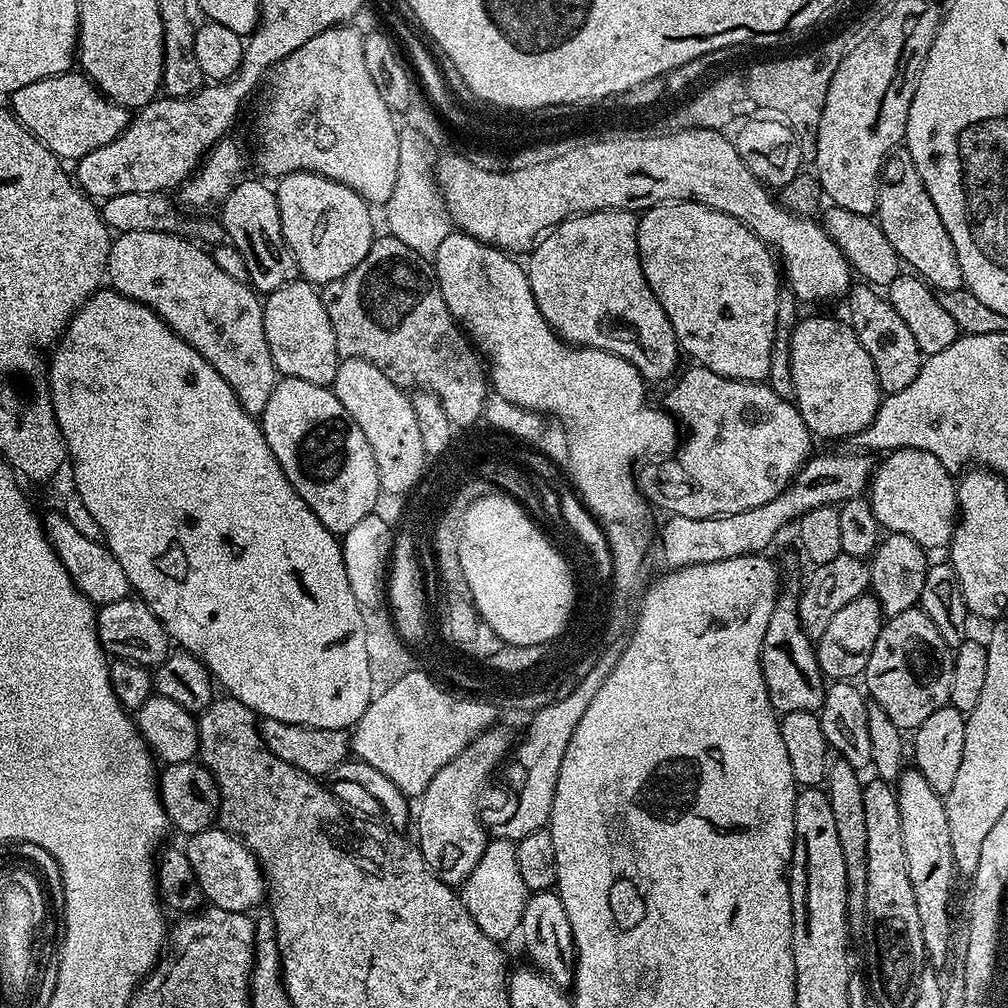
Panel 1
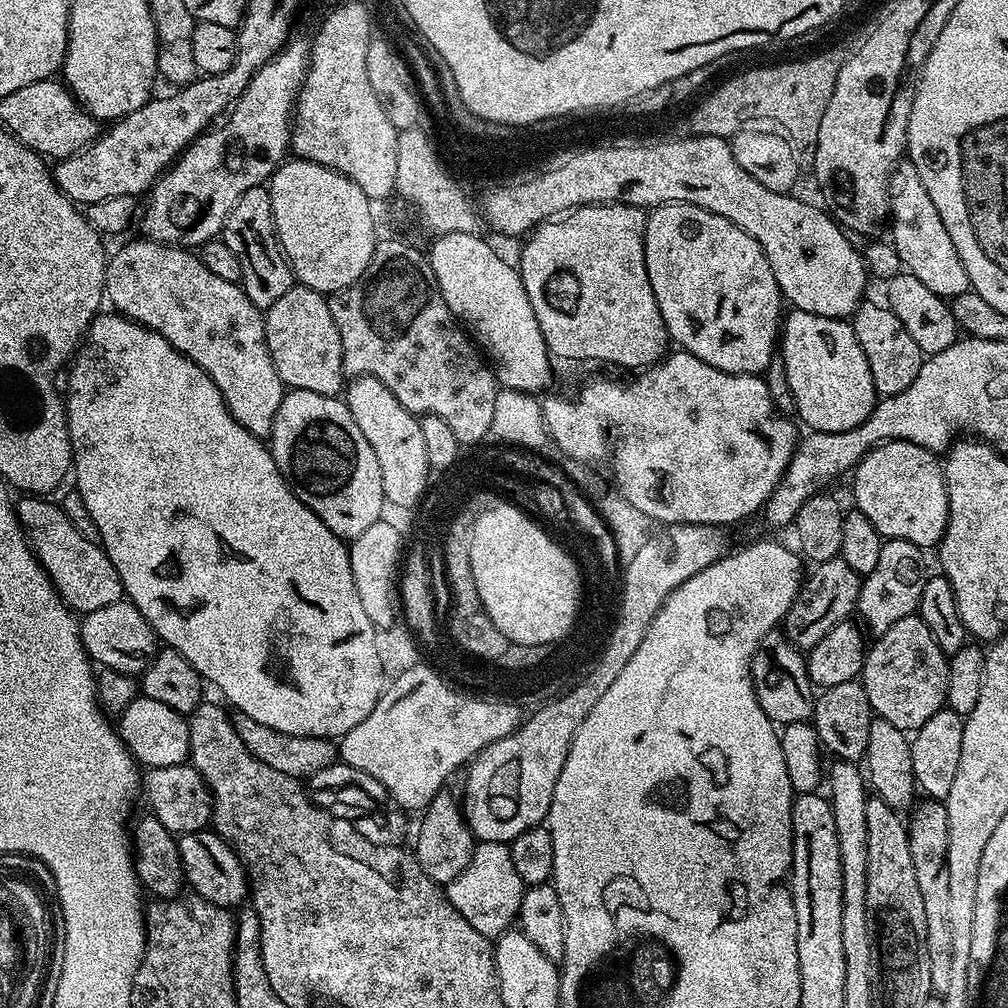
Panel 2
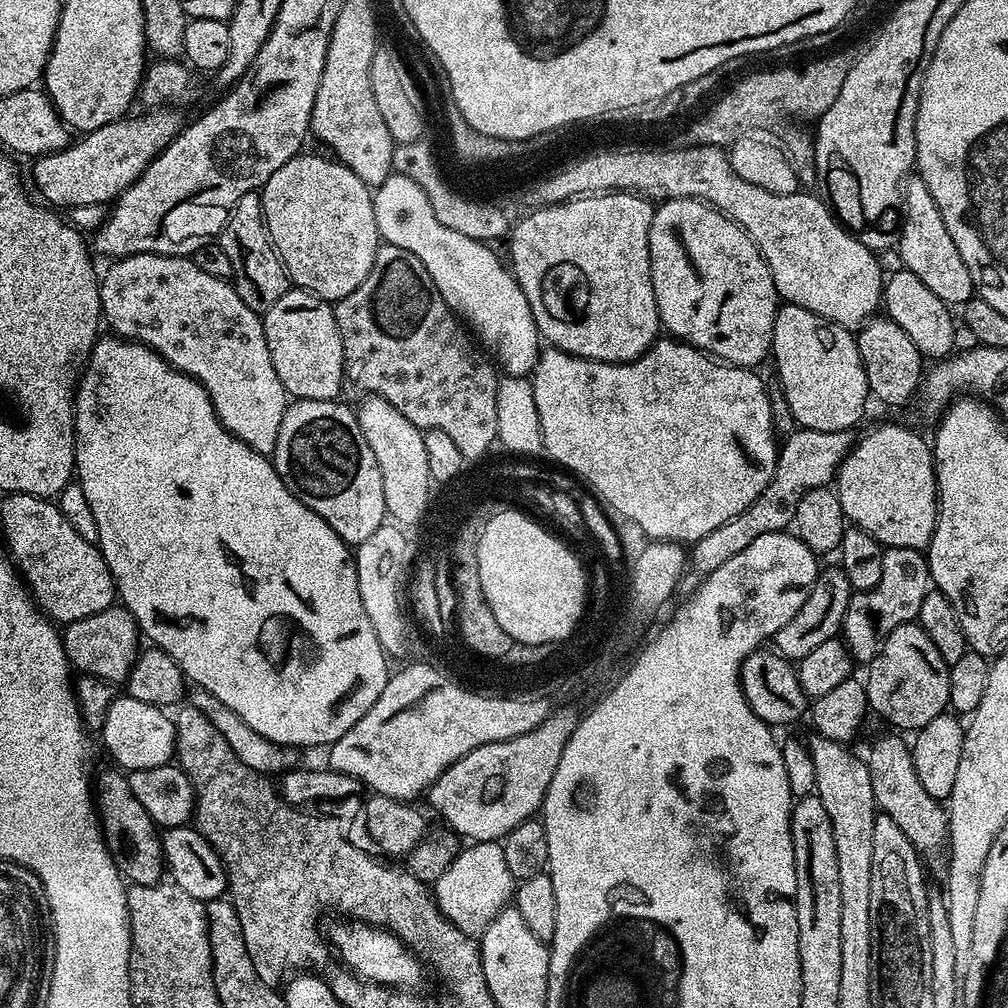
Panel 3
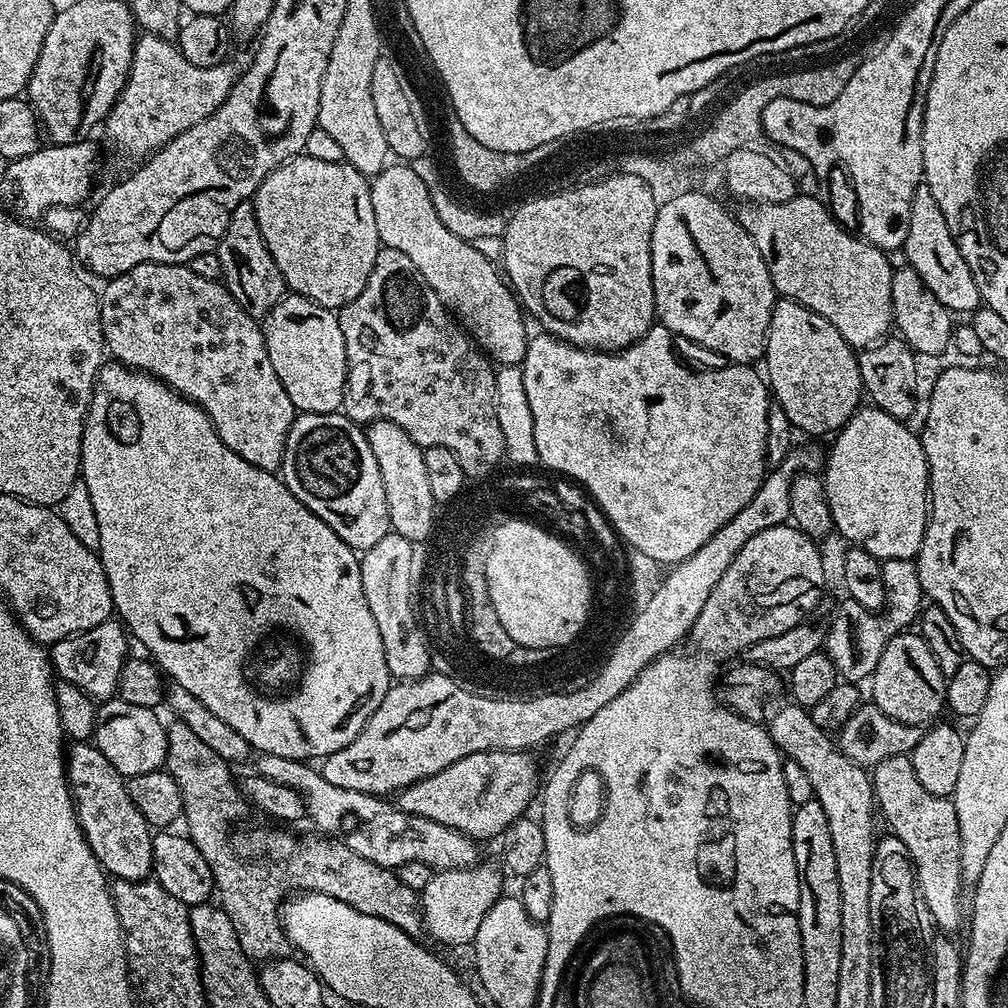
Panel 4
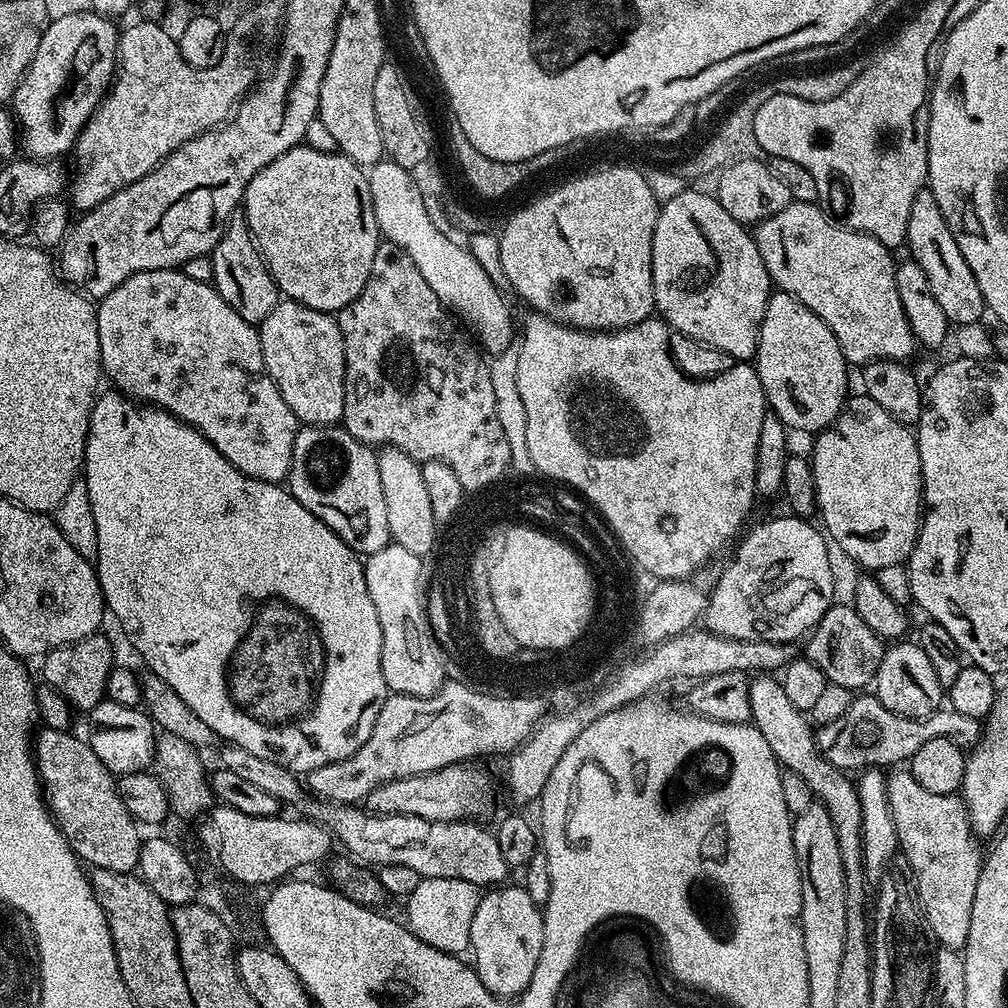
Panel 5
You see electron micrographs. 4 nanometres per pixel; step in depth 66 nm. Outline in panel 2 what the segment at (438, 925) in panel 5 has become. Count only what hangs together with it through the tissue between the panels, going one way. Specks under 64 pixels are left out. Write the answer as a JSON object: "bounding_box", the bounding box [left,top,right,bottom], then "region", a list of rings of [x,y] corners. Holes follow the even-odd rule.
{"bounding_box":[446,842,525,938],"region":[[[480,842],[473,847],[472,860],[466,866],[466,870],[446,885],[446,895],[448,903],[454,906],[458,914],[462,914],[462,918],[466,918],[466,922],[470,922],[470,926],[474,926],[474,930],[478,930],[478,934],[495,938],[509,931],[517,923],[525,887],[522,878],[518,878],[518,870],[514,870],[509,845]]]}

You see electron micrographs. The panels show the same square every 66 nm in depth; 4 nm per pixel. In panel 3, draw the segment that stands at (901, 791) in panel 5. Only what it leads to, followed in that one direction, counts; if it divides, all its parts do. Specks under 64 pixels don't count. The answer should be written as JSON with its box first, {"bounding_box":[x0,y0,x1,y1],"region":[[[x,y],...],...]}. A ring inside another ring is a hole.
{"bounding_box":[866,734,948,854],"region":[[[892,734],[896,736],[884,736],[881,740],[876,740],[872,744],[872,749],[866,755],[866,763],[870,770],[870,786],[874,786],[874,798],[876,799],[877,809],[883,815],[894,818],[894,822],[902,829],[902,834],[910,838],[910,842],[916,847],[917,852],[927,854],[935,848],[943,849],[948,838],[948,814],[942,807],[941,801],[930,798],[926,794],[926,789],[922,782],[918,782],[918,774],[914,770],[912,761],[912,750],[909,741],[903,740],[903,735]]]}

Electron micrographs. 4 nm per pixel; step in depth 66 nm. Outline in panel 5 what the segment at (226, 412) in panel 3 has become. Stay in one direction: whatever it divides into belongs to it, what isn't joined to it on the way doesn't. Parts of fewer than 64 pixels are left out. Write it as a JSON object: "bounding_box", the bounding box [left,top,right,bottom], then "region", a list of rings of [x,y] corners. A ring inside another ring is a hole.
{"bounding_box":[96,268,298,484],"region":[[[163,268],[162,270],[146,270],[126,278],[110,294],[99,297],[96,304],[96,317],[98,318],[98,346],[100,347],[100,366],[105,377],[113,380],[115,387],[125,396],[131,396],[137,402],[143,402],[149,406],[164,409],[172,416],[186,421],[191,428],[199,428],[201,434],[217,448],[222,455],[242,475],[254,480],[265,480],[271,484],[280,484],[287,481],[288,471],[292,468],[292,455],[294,454],[294,438],[298,431],[298,421],[294,410],[286,406],[286,398],[278,390],[278,386],[270,378],[266,370],[266,362],[262,358],[262,346],[257,325],[246,322],[242,314],[238,314],[228,305],[226,298],[218,294],[218,290],[212,284],[206,282],[194,282],[183,270],[175,268]]]}

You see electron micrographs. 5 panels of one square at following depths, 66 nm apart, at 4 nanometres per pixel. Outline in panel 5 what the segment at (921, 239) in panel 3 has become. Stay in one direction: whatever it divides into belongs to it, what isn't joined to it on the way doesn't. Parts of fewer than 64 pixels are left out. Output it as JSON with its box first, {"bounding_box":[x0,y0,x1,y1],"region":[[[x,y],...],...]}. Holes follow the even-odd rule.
{"bounding_box":[906,190,986,325],"region":[[[922,190],[914,198],[914,206],[910,206],[906,248],[912,251],[909,252],[911,259],[926,270],[930,294],[934,294],[938,306],[942,306],[942,314],[946,314],[953,325],[978,324],[985,319],[986,305],[982,290],[966,258],[962,258],[962,250],[958,250],[958,242],[954,242],[954,234],[946,218],[942,218],[942,210],[938,210],[938,202],[931,190]]]}

